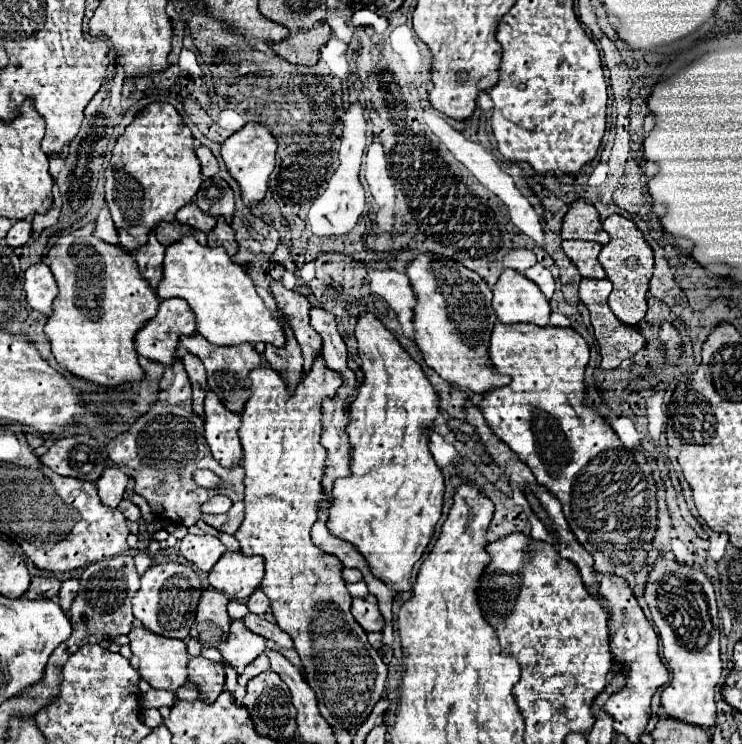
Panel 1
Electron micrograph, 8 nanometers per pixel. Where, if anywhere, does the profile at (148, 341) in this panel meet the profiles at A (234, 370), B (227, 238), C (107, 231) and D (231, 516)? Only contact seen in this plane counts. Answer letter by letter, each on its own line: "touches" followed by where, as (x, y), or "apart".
A: touches (185, 335)
B: apart
C: apart
D: touches (172, 363)

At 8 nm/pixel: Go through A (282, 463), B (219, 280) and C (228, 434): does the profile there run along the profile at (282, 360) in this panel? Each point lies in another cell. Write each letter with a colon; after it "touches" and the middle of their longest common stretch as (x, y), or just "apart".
A: touches (284, 379)
B: touches (285, 340)
C: apart

